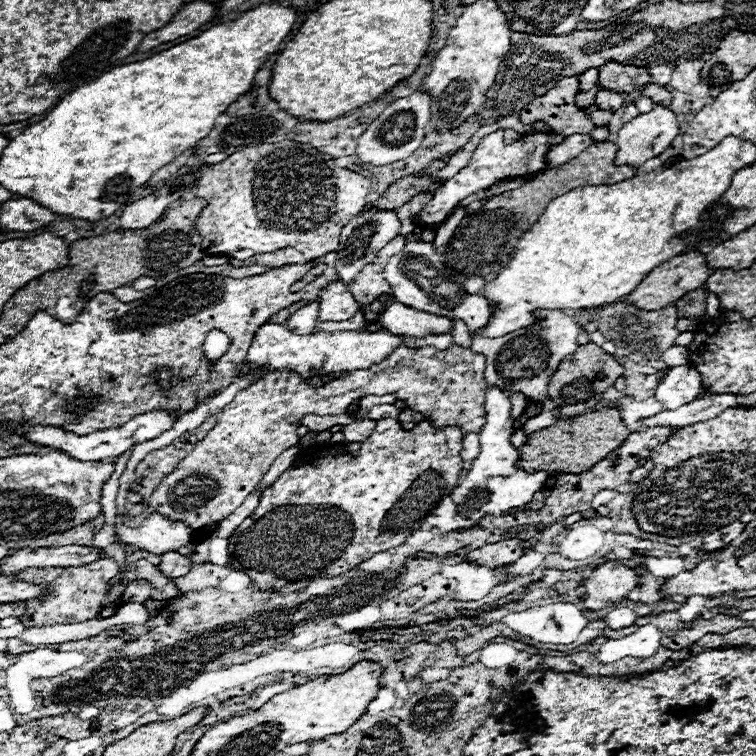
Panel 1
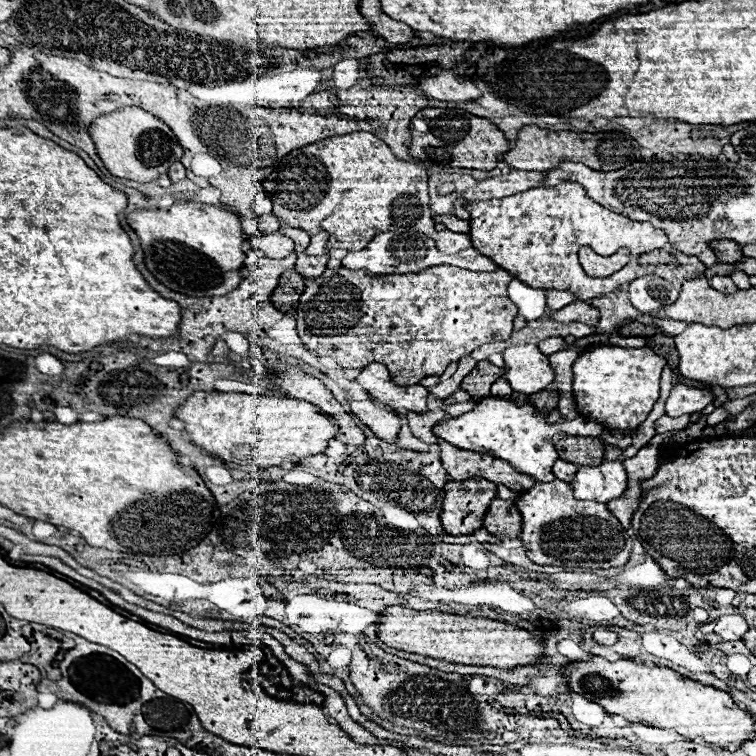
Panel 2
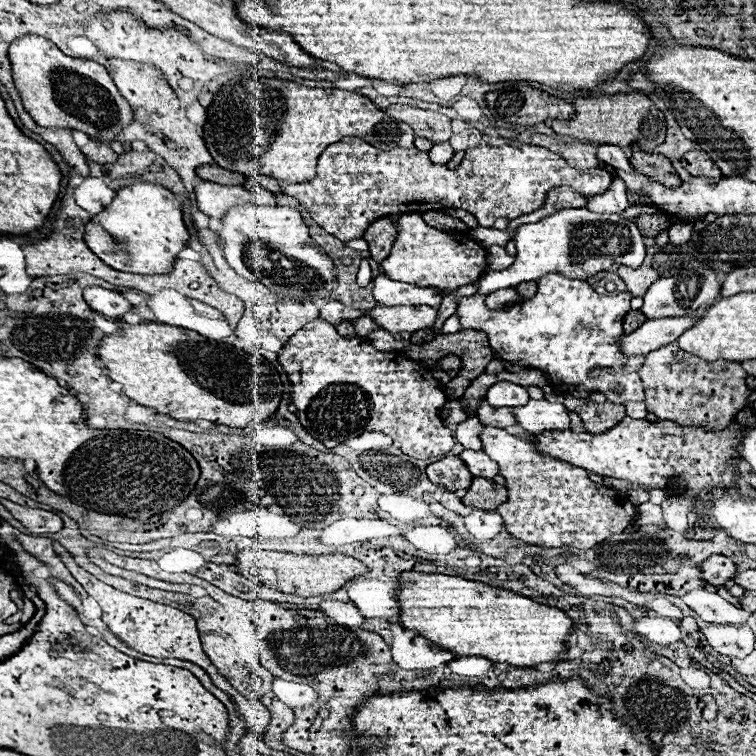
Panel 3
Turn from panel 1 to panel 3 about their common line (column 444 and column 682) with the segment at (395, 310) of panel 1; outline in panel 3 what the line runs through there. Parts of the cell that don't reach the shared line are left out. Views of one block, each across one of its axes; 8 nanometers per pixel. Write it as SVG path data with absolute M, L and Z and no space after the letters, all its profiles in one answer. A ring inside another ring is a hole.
M688 316L646 320L640 328L622 336L618 344L626 356L648 354L652 350L658 350L674 342L682 332L686 332L686 328L690 328L690 324L696 324L696 322L698 322L696 318L688 318Z

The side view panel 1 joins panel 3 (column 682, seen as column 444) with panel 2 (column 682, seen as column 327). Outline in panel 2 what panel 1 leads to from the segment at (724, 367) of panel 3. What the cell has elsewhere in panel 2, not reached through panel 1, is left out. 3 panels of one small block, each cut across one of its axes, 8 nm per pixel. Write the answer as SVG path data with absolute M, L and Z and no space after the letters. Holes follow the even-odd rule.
M676 384L666 400L666 414L672 418L684 416L684 414L694 414L712 402L714 402L712 392L700 390L700 388L690 388L686 384Z

